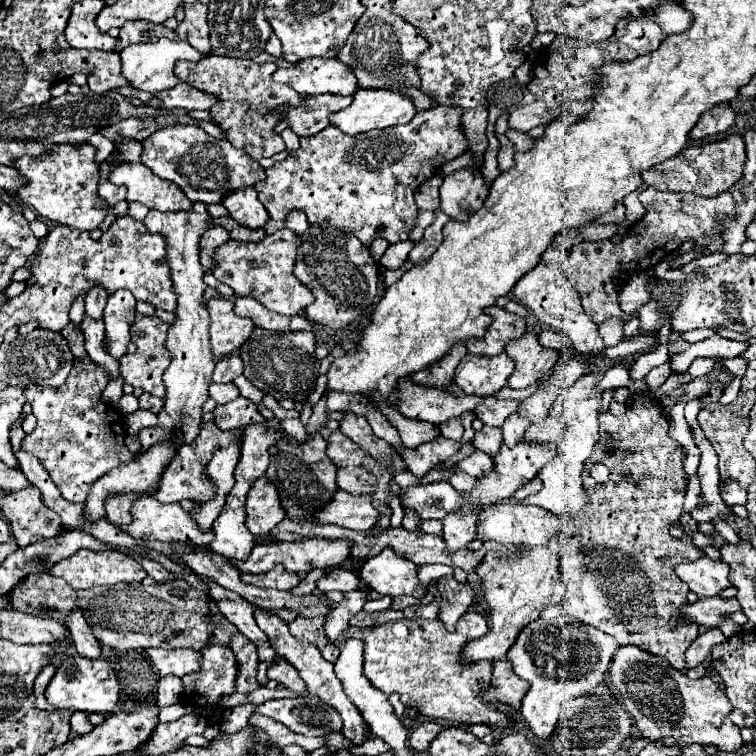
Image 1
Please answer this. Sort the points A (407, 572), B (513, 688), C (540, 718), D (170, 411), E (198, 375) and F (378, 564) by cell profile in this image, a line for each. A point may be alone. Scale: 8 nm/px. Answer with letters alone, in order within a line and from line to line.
A F
B
C
D E

